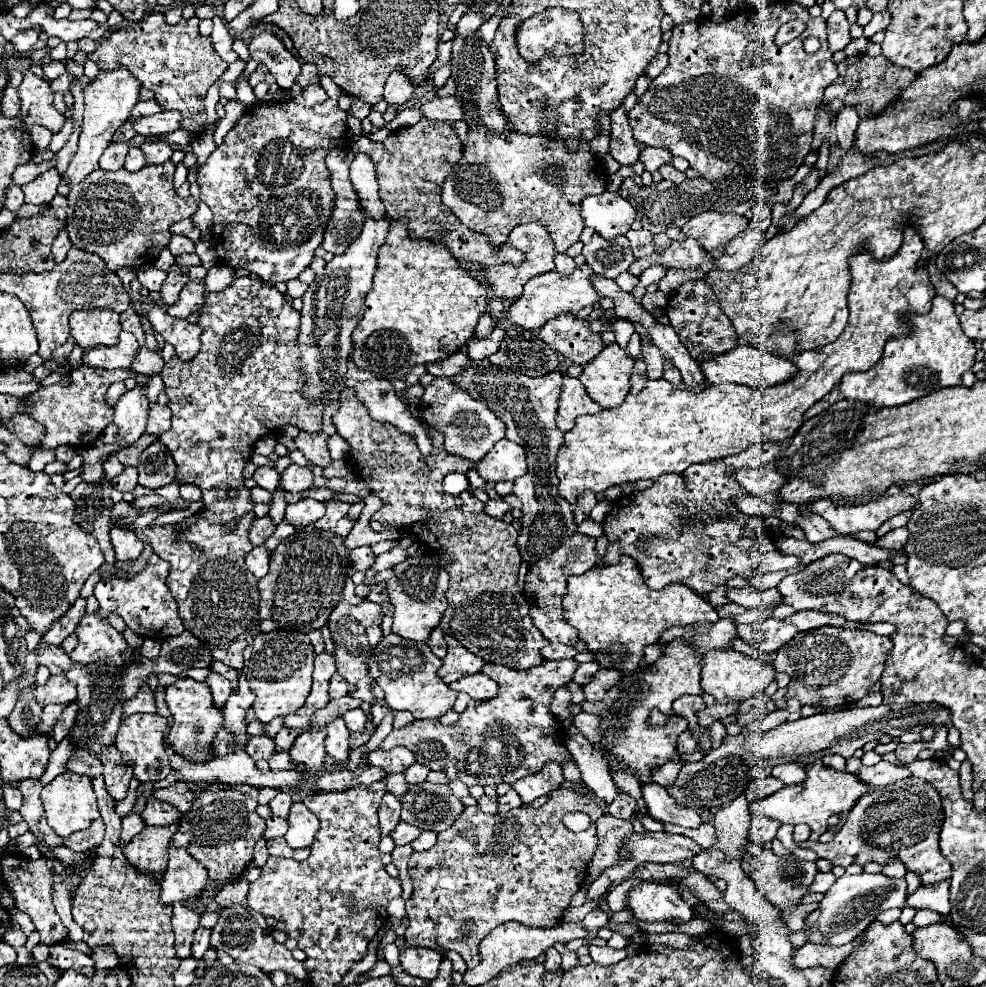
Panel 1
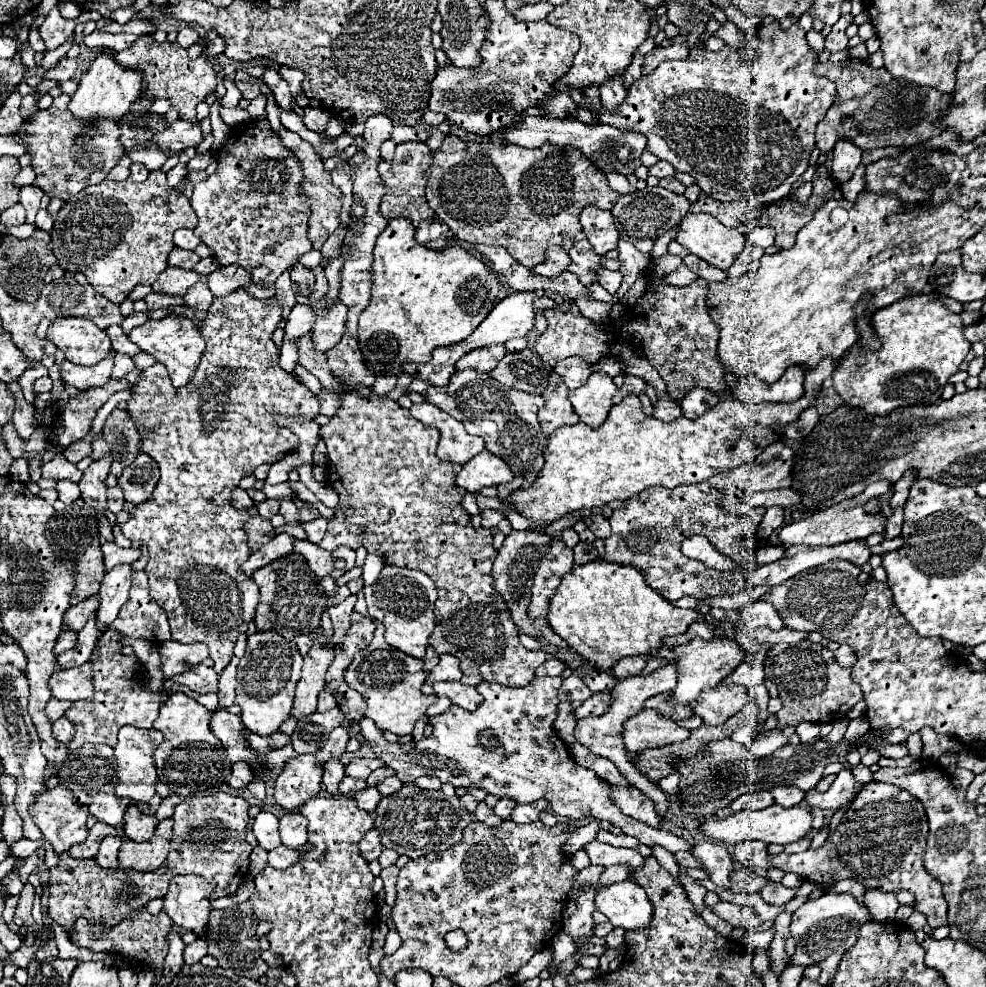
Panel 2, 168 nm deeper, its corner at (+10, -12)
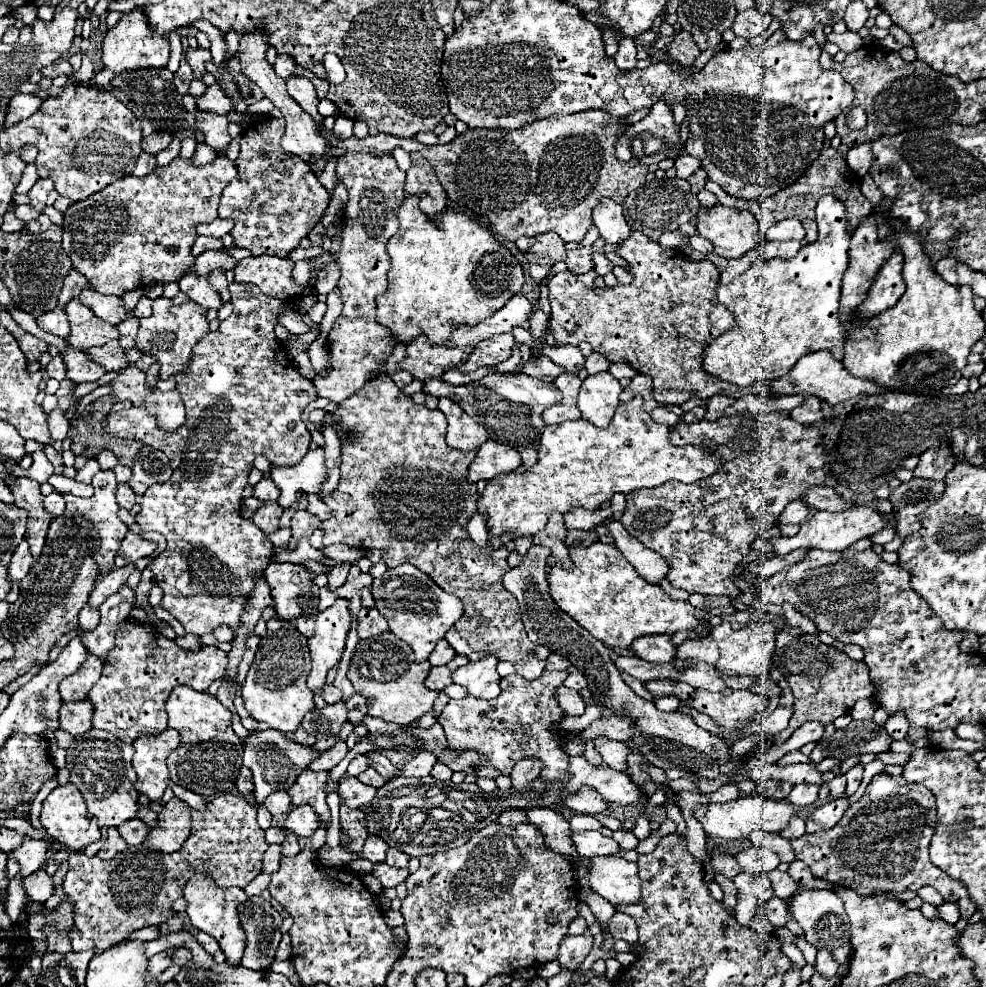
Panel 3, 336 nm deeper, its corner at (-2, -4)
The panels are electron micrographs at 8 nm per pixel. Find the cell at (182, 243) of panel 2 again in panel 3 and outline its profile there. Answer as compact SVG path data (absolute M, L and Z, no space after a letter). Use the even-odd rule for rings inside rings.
M215 218L209 224L199 224L197 226L197 234L203 236L213 236L213 238L223 238L225 234L229 234L233 228L233 220L225 220L225 218Z

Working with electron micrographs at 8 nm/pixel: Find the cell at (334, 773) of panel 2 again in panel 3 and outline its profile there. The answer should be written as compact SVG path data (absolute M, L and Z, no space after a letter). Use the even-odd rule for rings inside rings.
M345 778L339 782L339 796L349 808L363 808L377 794L377 788L361 784L357 778Z

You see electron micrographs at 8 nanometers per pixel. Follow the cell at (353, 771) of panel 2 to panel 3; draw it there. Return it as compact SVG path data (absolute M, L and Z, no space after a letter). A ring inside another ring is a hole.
M355 756L351 762L349 762L349 768L345 772L345 778L351 778L351 776L359 776L363 770L367 770L369 764L367 764L367 758L365 756Z

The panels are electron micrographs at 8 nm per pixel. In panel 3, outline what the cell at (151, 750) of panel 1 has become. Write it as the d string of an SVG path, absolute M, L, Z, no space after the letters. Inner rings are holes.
M171 728L161 734L139 736L139 740L133 742L135 748L133 768L137 772L135 790L145 794L151 802L159 802L167 788L169 770L165 760L169 752L177 746L179 746L179 732Z

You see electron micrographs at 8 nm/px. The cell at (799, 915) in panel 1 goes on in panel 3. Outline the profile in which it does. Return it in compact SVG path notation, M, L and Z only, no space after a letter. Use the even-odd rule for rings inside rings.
M797 938L797 948L803 952L803 956L805 956L805 960L807 960L807 964L811 964L811 966L815 966L815 956L817 956L817 950L805 940L805 938Z

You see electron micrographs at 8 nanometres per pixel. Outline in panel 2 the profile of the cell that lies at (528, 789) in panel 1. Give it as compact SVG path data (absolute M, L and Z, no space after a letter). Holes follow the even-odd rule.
M537 800L537 802L531 802L531 804L517 804L513 814L511 814L511 820L519 822L519 824L535 822L539 818L539 812L545 810L547 806L549 806L547 800Z

